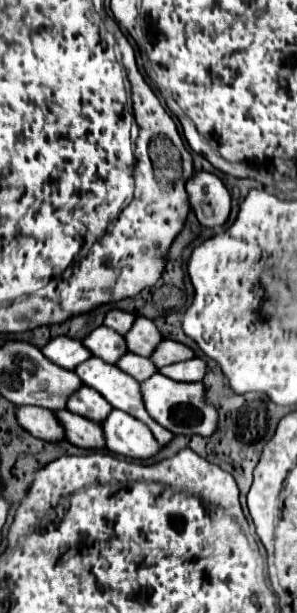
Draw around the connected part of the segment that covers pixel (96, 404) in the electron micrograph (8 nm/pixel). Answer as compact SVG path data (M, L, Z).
M82 385L78 391L74 391L74 395L70 395L66 407L68 407L68 411L74 411L76 415L82 415L96 423L102 423L112 409L112 405L98 391L90 389L86 385Z

